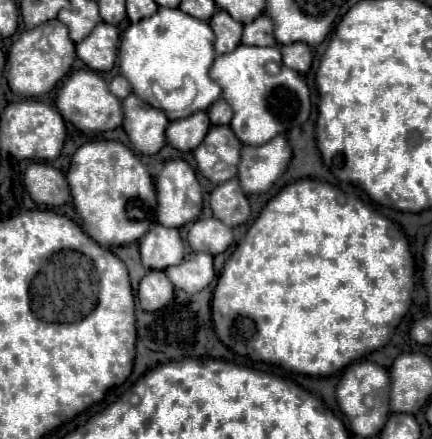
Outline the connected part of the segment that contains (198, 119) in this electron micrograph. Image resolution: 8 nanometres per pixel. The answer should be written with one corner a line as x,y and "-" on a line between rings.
196,112
188,118
170,122
170,126
166,130
166,140
174,148
178,148
182,152
190,152
204,140
208,128
210,128
208,114
206,112

